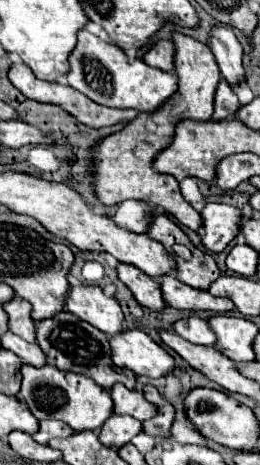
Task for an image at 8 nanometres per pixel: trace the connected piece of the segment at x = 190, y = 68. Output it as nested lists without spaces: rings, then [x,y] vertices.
[[[181,33],[173,35],[175,39],[175,73],[179,77],[179,93],[171,97],[159,111],[155,113],[139,113],[131,123],[125,125],[123,131],[113,133],[105,139],[101,139],[93,147],[95,155],[95,191],[103,205],[119,205],[127,199],[139,199],[153,203],[165,213],[171,213],[181,225],[199,231],[203,221],[201,215],[183,199],[179,191],[179,183],[171,175],[157,173],[153,169],[155,157],[161,153],[161,149],[167,149],[171,145],[175,135],[175,125],[183,119],[199,119],[209,121],[213,115],[213,95],[215,87],[221,79],[219,67],[215,63],[215,57],[211,49],[191,37],[185,37]]]

